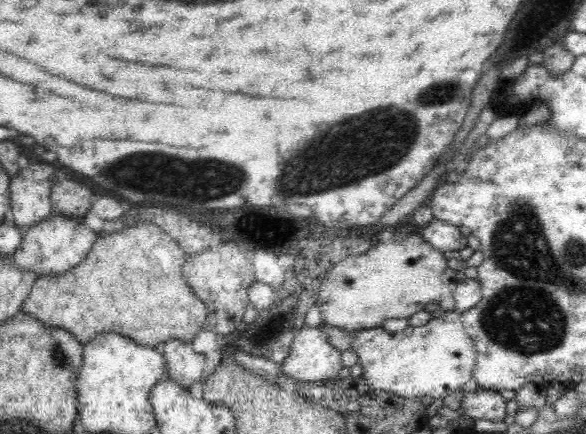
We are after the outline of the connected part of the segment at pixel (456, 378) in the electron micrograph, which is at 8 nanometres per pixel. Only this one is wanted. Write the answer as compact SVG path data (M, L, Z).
M447 311L439 317L433 317L425 326L411 327L404 331L391 333L383 326L354 331L349 333L354 341L351 342L351 351L357 355L357 363L362 368L363 383L375 393L387 393L394 398L412 399L430 396L439 404L441 400L460 391L471 379L476 364L476 348L473 340L465 332L462 318L458 311Z

